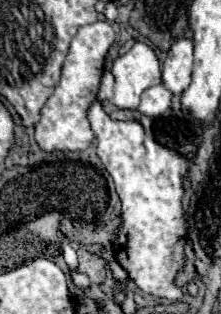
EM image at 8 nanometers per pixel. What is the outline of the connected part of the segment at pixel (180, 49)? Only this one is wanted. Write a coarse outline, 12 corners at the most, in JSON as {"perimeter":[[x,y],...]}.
{"perimeter":[[175,41],[163,63],[163,85],[181,95],[191,83],[193,41]]}

